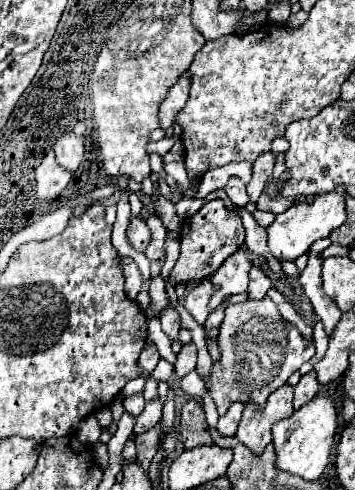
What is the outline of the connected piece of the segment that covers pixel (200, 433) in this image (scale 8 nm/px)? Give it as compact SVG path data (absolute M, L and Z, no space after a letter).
M190 399L180 411L180 435L186 449L202 445L212 445L214 441L208 433L208 423L204 417L202 403Z

